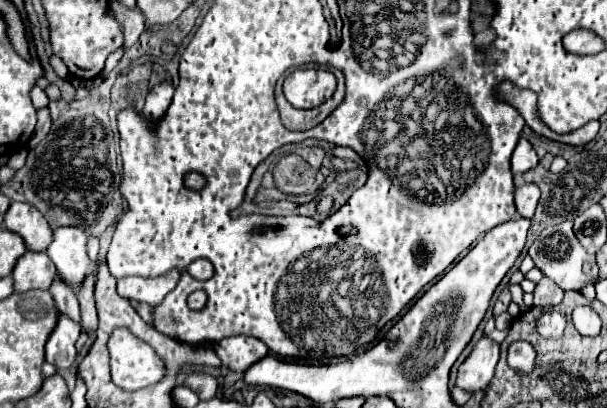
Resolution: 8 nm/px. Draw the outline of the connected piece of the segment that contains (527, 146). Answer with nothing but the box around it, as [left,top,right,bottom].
[511,139,537,173]

